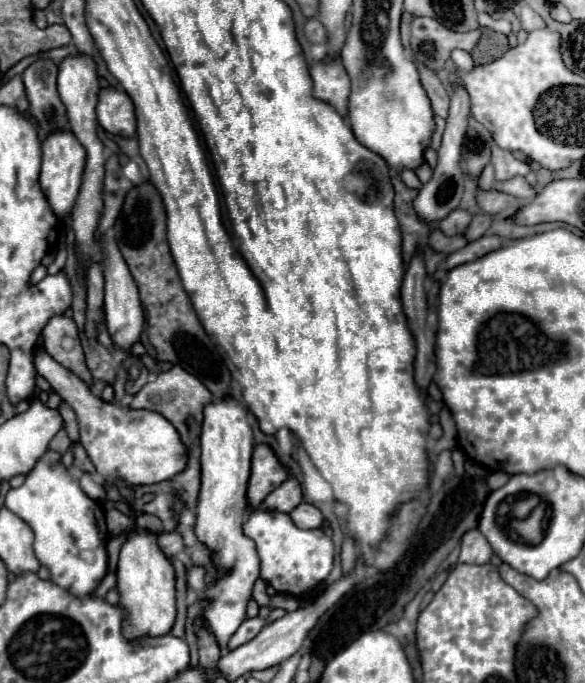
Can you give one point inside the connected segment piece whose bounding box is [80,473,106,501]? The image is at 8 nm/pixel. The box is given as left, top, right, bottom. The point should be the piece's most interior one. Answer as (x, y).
(92, 489)

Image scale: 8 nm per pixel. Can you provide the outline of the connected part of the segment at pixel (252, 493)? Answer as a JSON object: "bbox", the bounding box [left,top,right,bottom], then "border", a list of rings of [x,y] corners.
{"bbox":[248,445,288,509],"border":[[[256,445],[248,481],[248,509],[258,509],[264,497],[288,479],[288,469],[278,463],[268,445]]]}

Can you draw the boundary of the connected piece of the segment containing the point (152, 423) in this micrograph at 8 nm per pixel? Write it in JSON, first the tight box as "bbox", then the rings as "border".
{"bbox":[34,349,186,485],"border":[[[44,349],[34,353],[34,367],[52,389],[72,405],[80,425],[80,445],[86,449],[96,471],[104,477],[104,485],[124,481],[128,485],[152,485],[174,477],[186,465],[186,449],[178,439],[172,423],[156,411],[122,411],[112,403],[96,399],[88,385],[64,365],[56,363]]]}

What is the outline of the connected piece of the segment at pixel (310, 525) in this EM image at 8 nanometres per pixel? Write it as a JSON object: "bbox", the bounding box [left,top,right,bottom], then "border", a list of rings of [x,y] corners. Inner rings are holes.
{"bbox":[290,503,322,529],"border":[[[300,503],[292,513],[290,513],[292,521],[300,527],[300,529],[316,529],[322,525],[322,513],[310,505],[310,503]]]}

